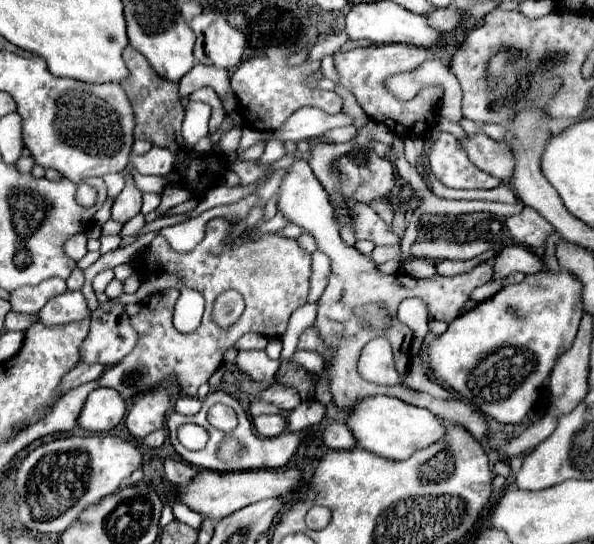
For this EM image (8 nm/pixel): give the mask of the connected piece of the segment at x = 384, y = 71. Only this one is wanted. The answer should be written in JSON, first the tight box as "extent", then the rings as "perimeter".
{"extent":[333,44,457,138],"perimeter":[[[381,44],[381,46],[371,46],[371,48],[355,48],[349,52],[337,52],[337,54],[333,54],[333,60],[335,60],[335,70],[339,74],[339,84],[345,86],[349,92],[353,92],[353,96],[357,98],[357,104],[365,110],[365,114],[371,120],[385,124],[397,136],[407,138],[407,136],[425,134],[429,130],[429,126],[431,126],[429,122],[435,120],[437,104],[443,96],[443,90],[441,88],[425,88],[413,100],[401,102],[385,90],[383,80],[397,72],[409,72],[415,66],[419,66],[423,60],[429,60],[429,58],[441,58],[447,62],[447,58],[451,58],[451,54],[455,54],[455,50],[457,50],[457,46],[449,46],[449,44],[435,46],[435,48]]]}

